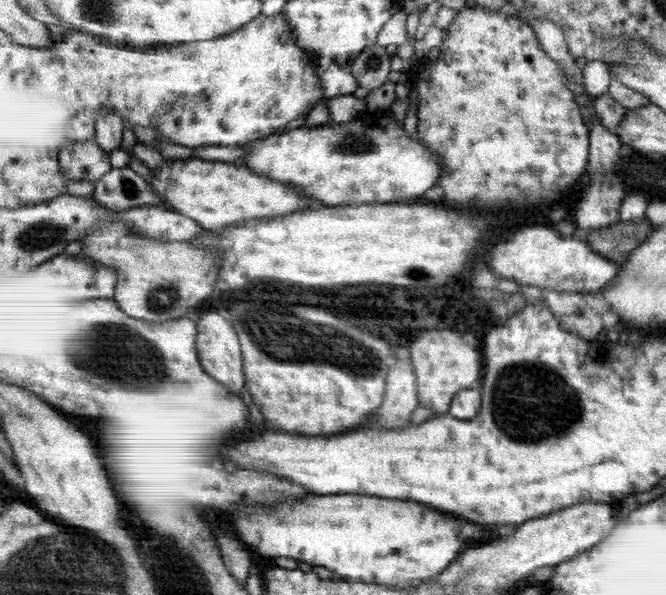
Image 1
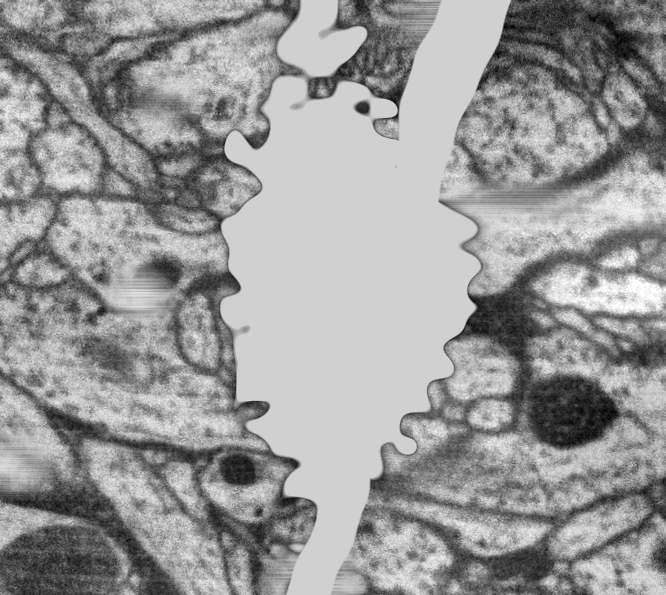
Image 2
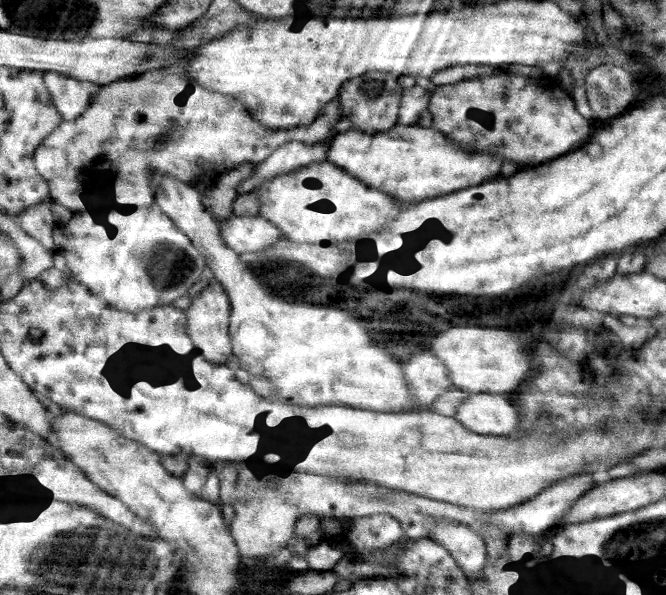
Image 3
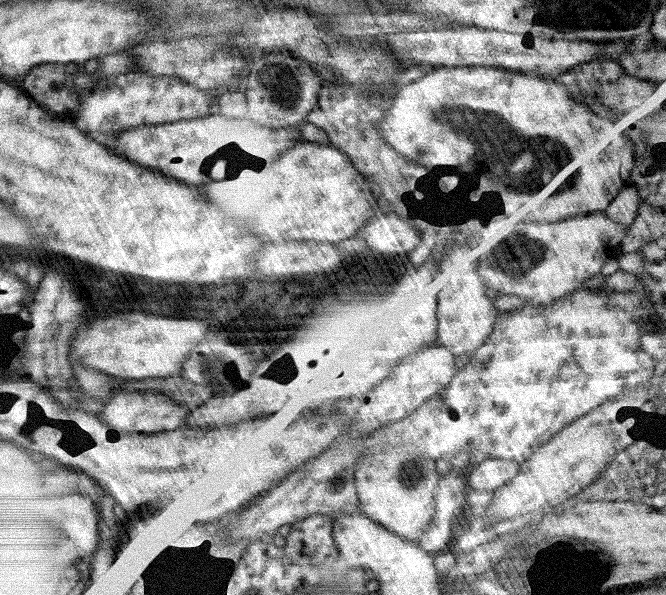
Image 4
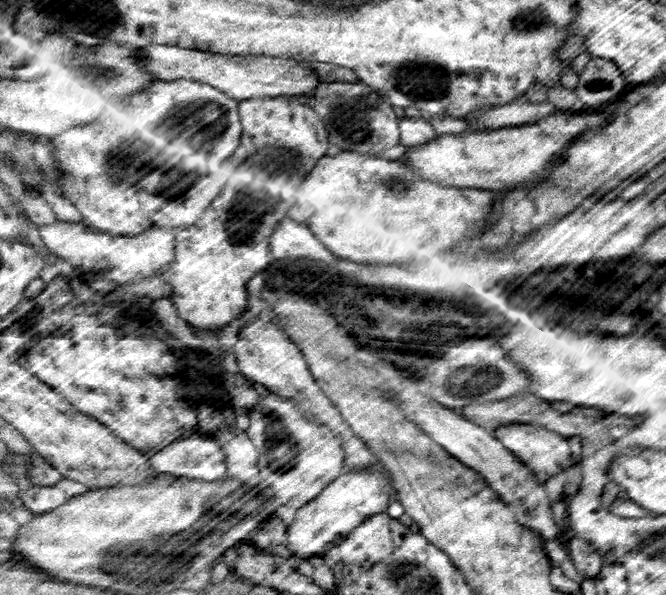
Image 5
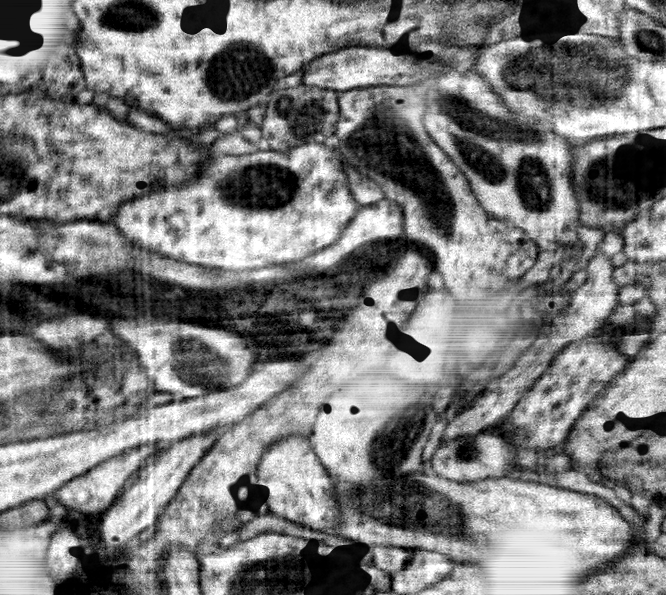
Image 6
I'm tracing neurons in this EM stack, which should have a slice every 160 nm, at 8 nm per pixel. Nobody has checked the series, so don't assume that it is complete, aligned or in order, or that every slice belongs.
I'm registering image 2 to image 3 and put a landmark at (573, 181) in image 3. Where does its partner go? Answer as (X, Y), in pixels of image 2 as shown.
(591, 186)

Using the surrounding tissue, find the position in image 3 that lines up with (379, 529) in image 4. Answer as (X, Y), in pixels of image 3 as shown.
(295, 519)

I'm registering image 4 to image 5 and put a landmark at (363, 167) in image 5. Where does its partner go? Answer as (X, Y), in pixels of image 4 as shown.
(283, 150)

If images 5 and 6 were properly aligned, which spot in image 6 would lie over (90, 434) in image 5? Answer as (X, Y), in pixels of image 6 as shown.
(573, 431)

